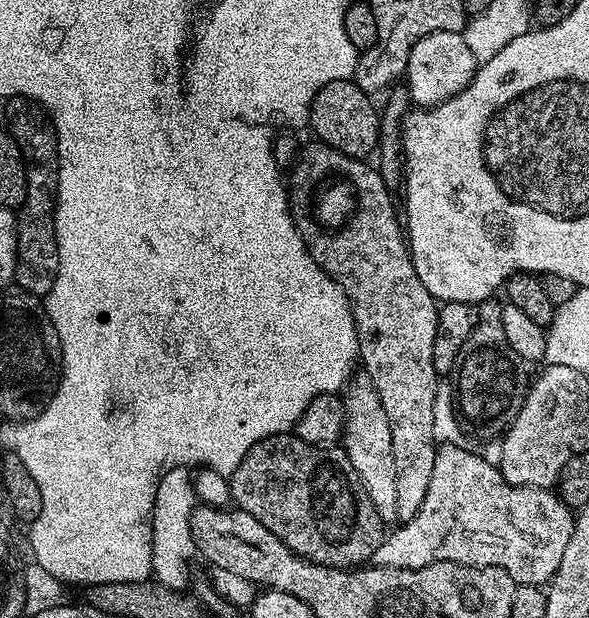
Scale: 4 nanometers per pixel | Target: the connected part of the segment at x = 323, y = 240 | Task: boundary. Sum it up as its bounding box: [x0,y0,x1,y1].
[288,145,439,522]

